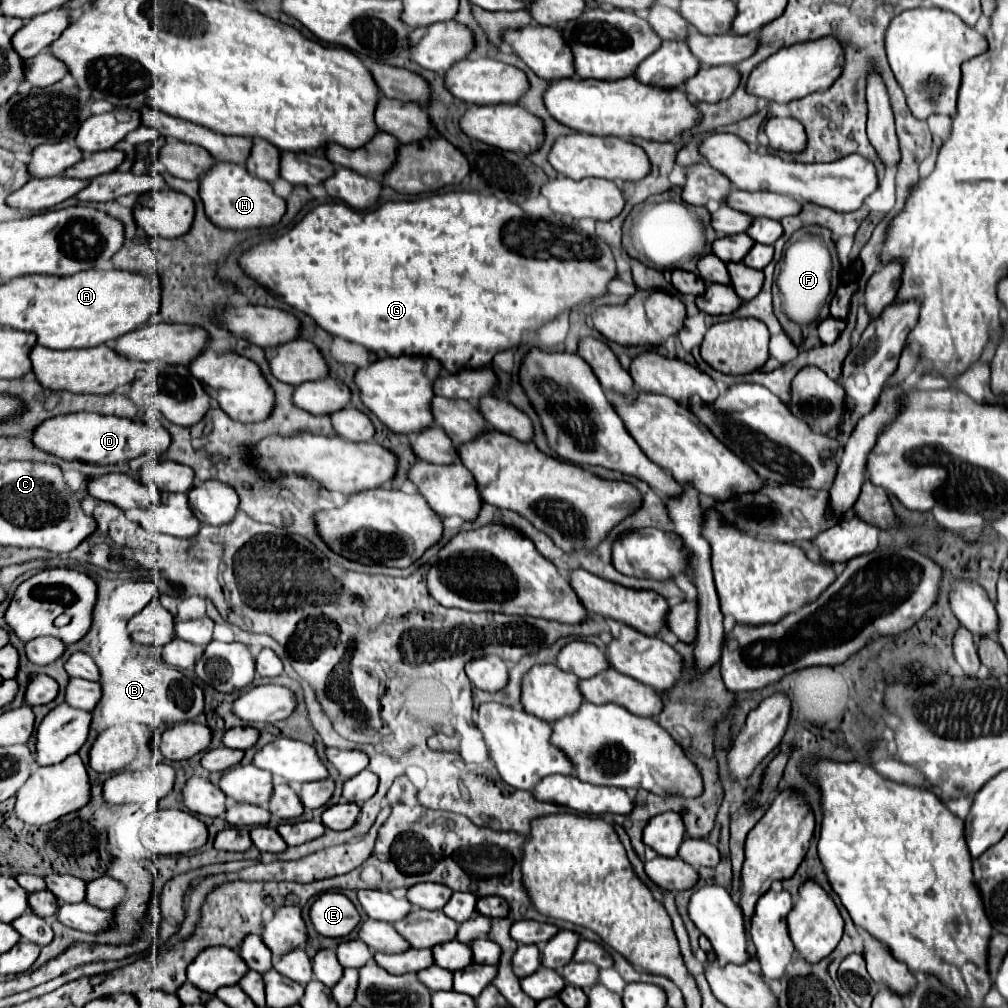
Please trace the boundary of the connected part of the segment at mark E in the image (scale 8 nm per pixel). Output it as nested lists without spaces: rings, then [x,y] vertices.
[[[324,892],[310,906],[310,922],[320,936],[342,938],[356,928],[360,914],[344,894]]]

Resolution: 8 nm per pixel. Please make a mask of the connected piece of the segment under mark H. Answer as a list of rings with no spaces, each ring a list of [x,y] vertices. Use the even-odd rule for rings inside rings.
[[[216,162],[210,170],[204,172],[204,176],[198,182],[206,216],[220,228],[244,230],[244,228],[272,226],[278,224],[282,214],[286,212],[284,198],[276,196],[268,182],[248,174],[248,170],[242,164]]]

